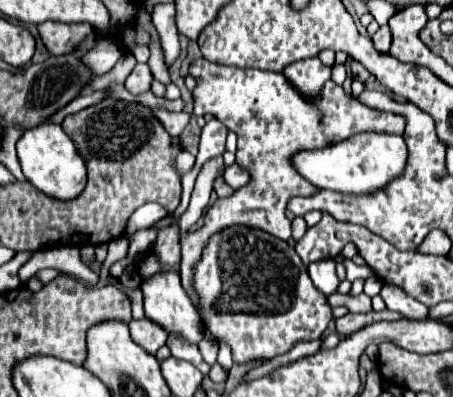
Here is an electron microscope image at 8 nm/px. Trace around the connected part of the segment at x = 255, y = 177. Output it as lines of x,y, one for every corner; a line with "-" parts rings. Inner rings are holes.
197,58
197,62
191,64
189,74
197,80
195,116
213,114
237,134
237,164
251,174
249,184
237,190
233,198
217,200
213,206
209,206
203,226
199,230
185,232
181,236
181,284
187,290
191,302
199,306
199,294
193,288
193,276
195,266
211,236
219,234
227,226
237,224
257,228
257,218
263,218
263,214
267,214
267,204
289,202
289,198
293,196
313,194
315,188
305,178
287,178
297,176
291,162
297,152
327,148
361,132
403,134
405,118
363,106
355,96
349,98
343,88
337,86
333,80
325,82
317,102
306,102
281,72
251,72
251,68
225,68
205,58

